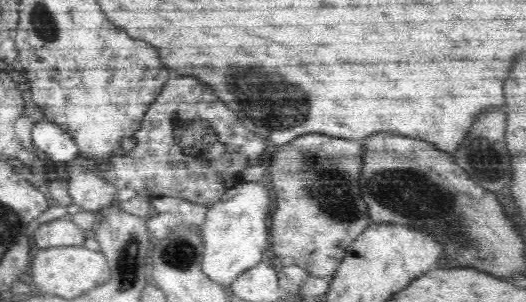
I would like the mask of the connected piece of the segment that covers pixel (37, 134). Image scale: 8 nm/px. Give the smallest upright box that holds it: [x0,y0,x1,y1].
[31,120,79,163]

